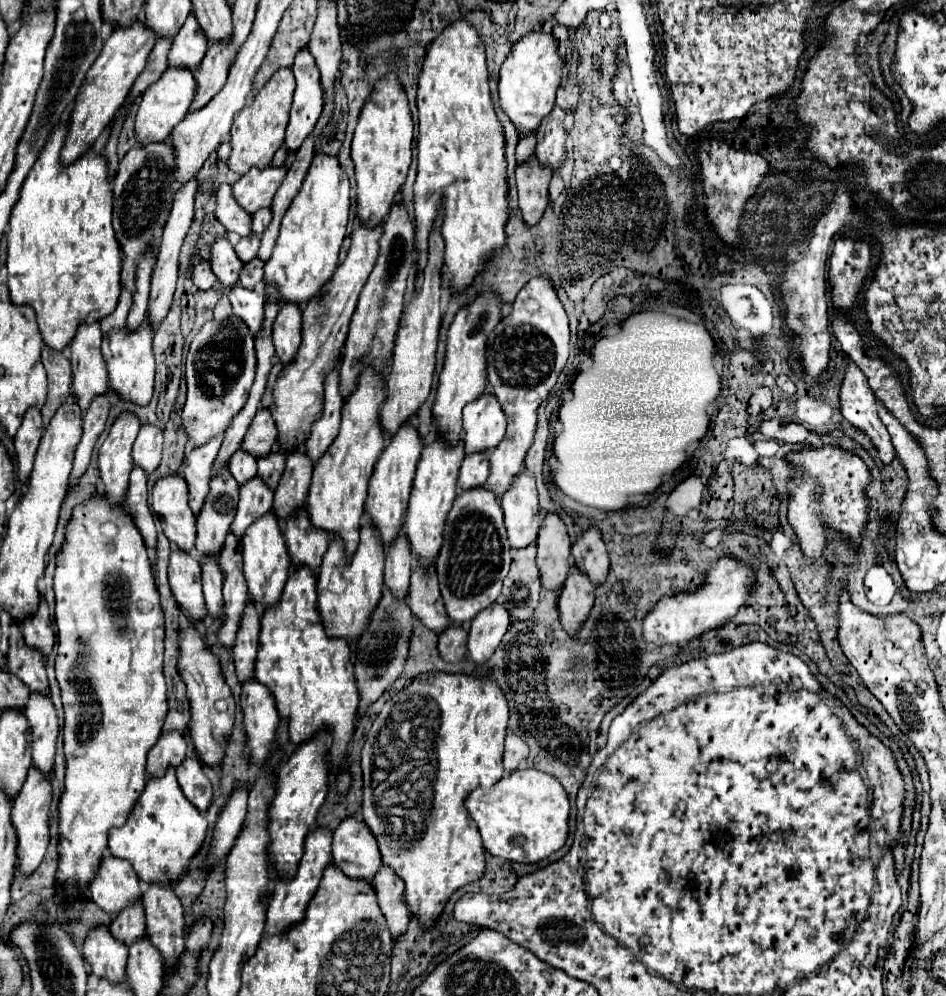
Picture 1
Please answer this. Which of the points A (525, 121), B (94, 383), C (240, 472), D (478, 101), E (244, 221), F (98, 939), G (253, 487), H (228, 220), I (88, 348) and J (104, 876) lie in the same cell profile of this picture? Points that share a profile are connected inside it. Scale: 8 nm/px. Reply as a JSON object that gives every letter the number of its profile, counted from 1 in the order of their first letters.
{"A":1,"B":2,"C":3,"D":4,"E":5,"F":6,"G":7,"H":5,"I":2,"J":8}

